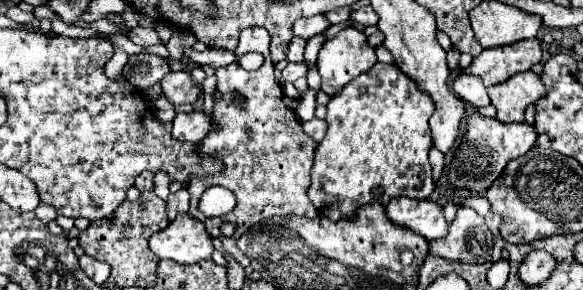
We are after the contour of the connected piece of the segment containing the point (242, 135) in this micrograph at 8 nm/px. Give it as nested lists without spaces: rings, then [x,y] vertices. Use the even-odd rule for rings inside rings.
[[[259,26],[245,28],[239,36],[235,56],[241,58],[245,52],[259,52],[263,54],[265,62],[255,72],[243,70],[237,62],[215,70],[219,78],[215,92],[221,94],[221,102],[213,104],[213,118],[221,128],[219,132],[211,132],[211,136],[207,136],[207,140],[203,140],[201,144],[203,152],[215,152],[215,156],[219,156],[227,164],[227,172],[223,172],[223,176],[211,176],[207,180],[191,180],[191,186],[187,184],[187,190],[191,194],[189,214],[201,220],[207,226],[209,234],[221,240],[223,250],[231,254],[243,268],[249,266],[249,258],[237,248],[237,240],[253,224],[259,224],[263,218],[271,216],[305,216],[305,218],[317,216],[315,206],[307,198],[307,188],[311,184],[309,172],[315,162],[317,142],[303,132],[297,114],[283,104],[283,90],[273,76],[273,62],[269,58],[269,32]],[[235,92],[245,96],[243,110],[233,102]],[[215,184],[229,188],[237,198],[237,206],[233,208],[233,212],[229,212],[221,220],[209,218],[199,212],[201,194]],[[223,220],[237,224],[237,230],[231,238],[225,238],[219,232],[219,224]]]

